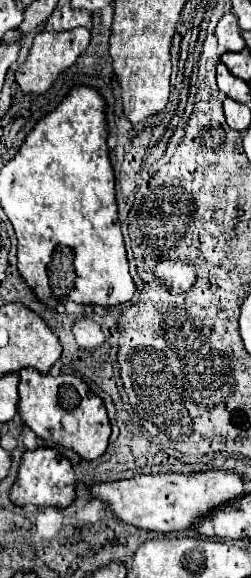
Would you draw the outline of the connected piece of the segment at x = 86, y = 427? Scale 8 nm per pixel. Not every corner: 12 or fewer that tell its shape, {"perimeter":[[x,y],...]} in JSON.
{"perimeter":[[19,371],[21,421],[81,459],[105,453],[105,405],[75,375]]}

